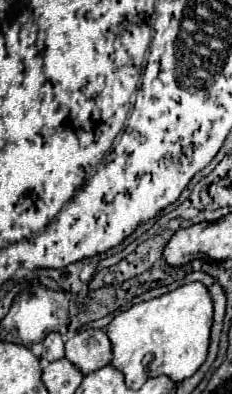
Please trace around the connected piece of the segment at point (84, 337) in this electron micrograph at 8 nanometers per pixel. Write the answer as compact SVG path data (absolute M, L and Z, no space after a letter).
M80 330L66 342L66 358L82 374L90 374L110 364L112 344L104 330Z

